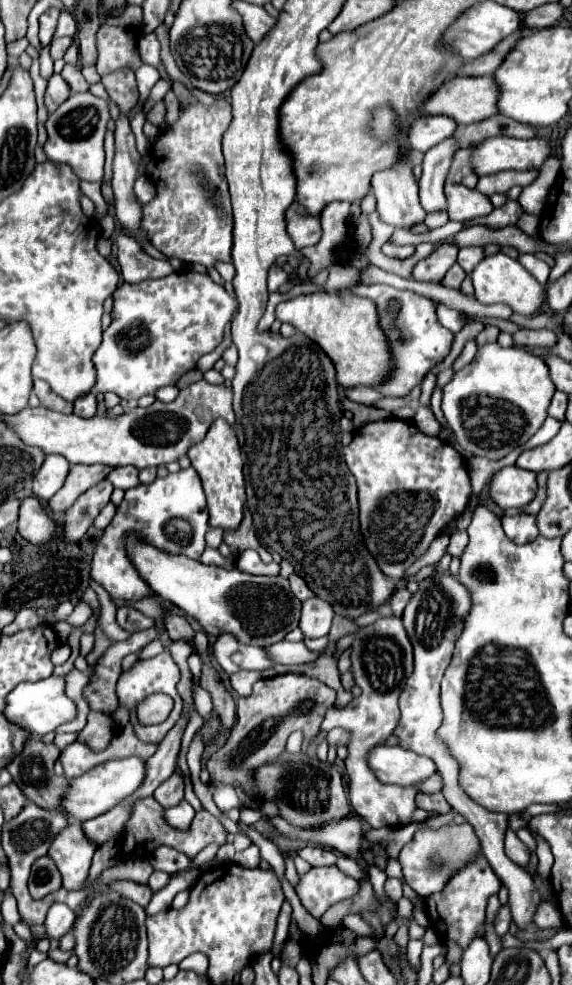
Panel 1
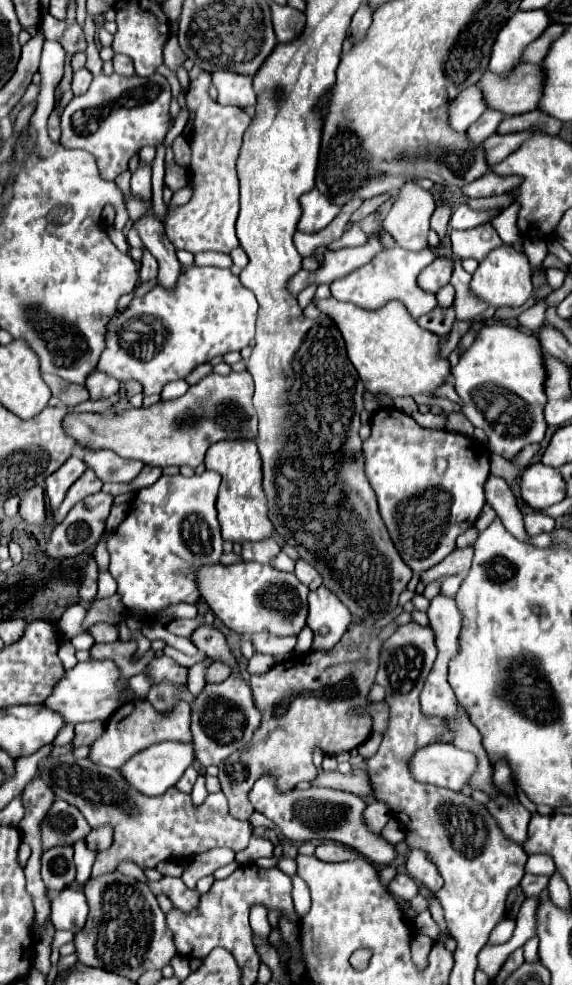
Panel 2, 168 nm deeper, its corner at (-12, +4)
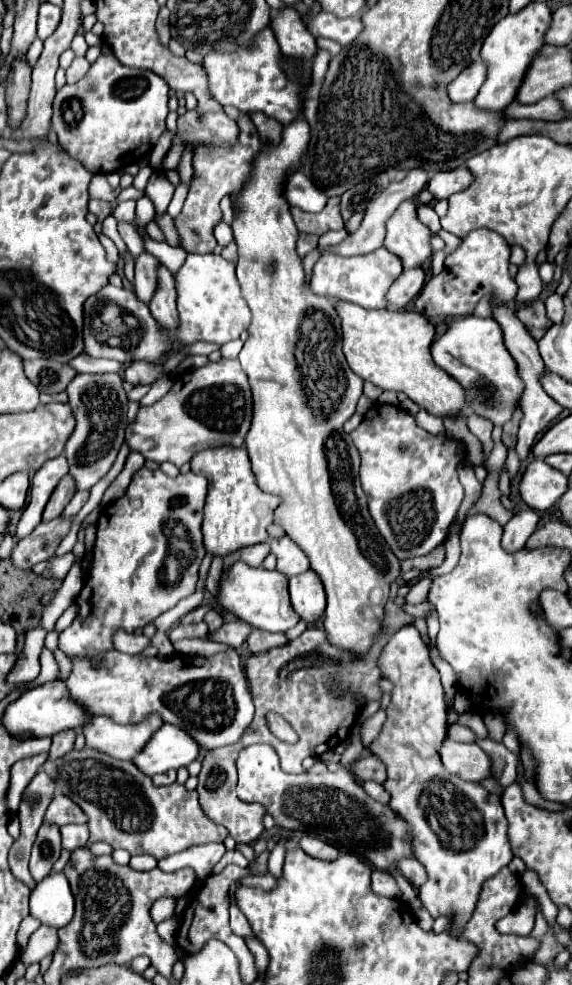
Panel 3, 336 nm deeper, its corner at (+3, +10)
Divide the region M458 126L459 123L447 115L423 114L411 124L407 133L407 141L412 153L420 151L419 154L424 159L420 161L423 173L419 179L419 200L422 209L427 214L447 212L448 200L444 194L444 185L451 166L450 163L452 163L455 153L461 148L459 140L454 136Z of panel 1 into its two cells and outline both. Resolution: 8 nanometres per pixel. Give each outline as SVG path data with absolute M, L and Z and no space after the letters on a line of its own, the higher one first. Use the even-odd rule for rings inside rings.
M425 115L420 116L411 124L407 133L407 141L412 153L420 151L419 154L426 154L442 141L454 136L459 123L447 115Z
M452 136L421 155L424 160L420 161L423 173L419 179L419 200L427 214L447 212L448 200L444 194L444 185L450 163L460 148L459 140Z

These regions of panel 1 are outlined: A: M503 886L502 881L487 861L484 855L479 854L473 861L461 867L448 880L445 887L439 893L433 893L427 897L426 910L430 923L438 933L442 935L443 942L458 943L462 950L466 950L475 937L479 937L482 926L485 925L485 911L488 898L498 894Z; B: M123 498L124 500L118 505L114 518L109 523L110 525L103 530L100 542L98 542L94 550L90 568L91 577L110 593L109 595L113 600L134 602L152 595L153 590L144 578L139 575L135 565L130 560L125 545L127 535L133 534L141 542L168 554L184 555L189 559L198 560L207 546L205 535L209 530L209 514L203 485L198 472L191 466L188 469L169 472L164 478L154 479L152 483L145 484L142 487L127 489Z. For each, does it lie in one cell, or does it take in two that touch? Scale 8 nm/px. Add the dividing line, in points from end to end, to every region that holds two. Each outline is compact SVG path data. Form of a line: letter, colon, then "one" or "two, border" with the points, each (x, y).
A: one
B: one

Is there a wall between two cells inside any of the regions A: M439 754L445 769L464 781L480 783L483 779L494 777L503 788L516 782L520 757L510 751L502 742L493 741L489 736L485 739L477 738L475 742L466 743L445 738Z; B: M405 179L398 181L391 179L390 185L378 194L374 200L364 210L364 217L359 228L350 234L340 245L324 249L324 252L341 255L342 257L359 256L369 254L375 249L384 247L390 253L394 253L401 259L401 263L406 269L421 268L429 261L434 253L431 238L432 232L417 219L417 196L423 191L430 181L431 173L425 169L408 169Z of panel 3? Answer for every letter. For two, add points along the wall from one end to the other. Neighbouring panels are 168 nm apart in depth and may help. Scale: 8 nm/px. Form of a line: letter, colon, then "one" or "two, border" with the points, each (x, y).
A: two, border (473, 742), (488, 756), (491, 761), (491, 772), (494, 776)
B: two, border (414, 200), (405, 200), (388, 217), (385, 222), (384, 245)

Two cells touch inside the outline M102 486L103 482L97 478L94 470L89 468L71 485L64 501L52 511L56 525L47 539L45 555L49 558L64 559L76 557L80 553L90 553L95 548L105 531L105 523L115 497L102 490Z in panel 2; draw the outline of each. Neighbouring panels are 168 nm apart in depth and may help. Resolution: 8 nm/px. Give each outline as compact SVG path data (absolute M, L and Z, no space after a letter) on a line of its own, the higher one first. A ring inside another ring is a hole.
M87 468L83 475L68 489L66 498L62 501L61 505L52 511L56 524L64 521L66 514L69 514L70 509L72 509L76 503L79 503L79 501L82 501L84 498L88 498L88 495L102 490L102 486L103 482L101 482L100 478L97 478L94 470Z
M100 490L76 503L70 509L69 514L66 514L64 521L55 525L52 534L47 539L45 555L48 555L49 558L64 559L76 557L80 553L90 553L105 531L105 523L113 508L114 497L111 493Z

